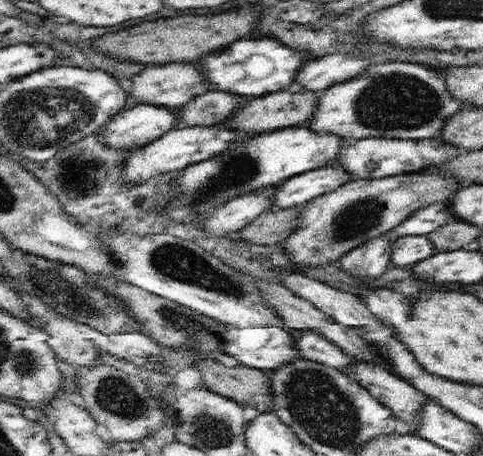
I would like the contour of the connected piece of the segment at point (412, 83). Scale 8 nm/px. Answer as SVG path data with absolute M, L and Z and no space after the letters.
M414 63L371 64L359 75L323 90L319 95L319 107L307 121L309 130L319 134L335 134L348 141L365 138L425 139L435 138L443 131L443 124L459 109L461 102L455 99L446 86L445 73L425 69Z

